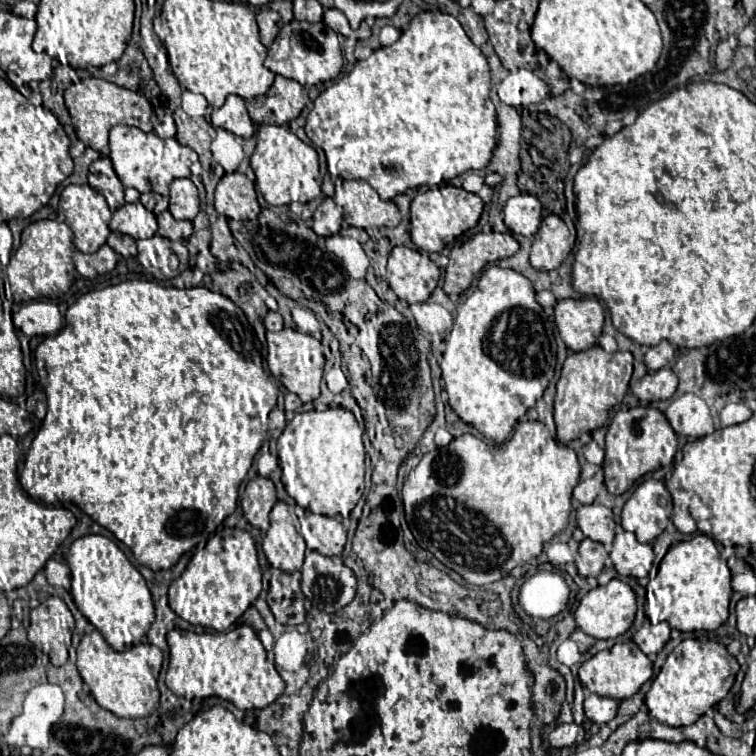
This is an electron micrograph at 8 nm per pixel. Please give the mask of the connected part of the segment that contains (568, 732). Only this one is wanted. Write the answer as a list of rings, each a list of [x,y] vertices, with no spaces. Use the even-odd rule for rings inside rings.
[[[564,723],[564,725],[558,725],[548,735],[548,741],[552,747],[562,749],[562,747],[570,747],[576,741],[576,735],[578,735],[578,725],[576,723]]]

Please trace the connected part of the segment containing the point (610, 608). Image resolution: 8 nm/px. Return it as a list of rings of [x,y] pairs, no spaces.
[[[612,579],[608,585],[596,587],[582,597],[582,601],[574,613],[574,619],[576,619],[578,629],[582,629],[586,635],[590,635],[594,639],[614,639],[618,635],[624,635],[630,629],[630,625],[634,621],[634,613],[636,613],[634,591],[620,579]]]

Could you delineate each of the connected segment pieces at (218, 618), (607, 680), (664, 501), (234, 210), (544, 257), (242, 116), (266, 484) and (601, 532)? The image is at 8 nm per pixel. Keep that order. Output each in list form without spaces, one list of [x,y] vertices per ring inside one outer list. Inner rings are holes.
[[[224,527],[204,549],[196,551],[186,571],[172,581],[168,591],[170,609],[184,621],[214,631],[226,631],[242,617],[262,591],[262,571],[256,557],[256,545],[248,531]]]
[[[624,641],[624,643],[616,643],[608,651],[596,653],[592,659],[582,663],[578,669],[578,677],[590,693],[624,701],[632,697],[652,677],[652,661],[642,651],[638,651],[638,647],[634,647],[634,641]]]
[[[642,481],[622,509],[622,527],[632,531],[640,543],[654,543],[672,515],[672,497],[662,481]]]
[[[242,173],[224,175],[216,187],[216,211],[234,221],[254,221],[260,215],[254,183]]]
[[[548,215],[534,237],[530,249],[530,265],[538,271],[558,269],[570,251],[570,231],[566,223],[558,215]]]
[[[228,95],[226,103],[220,109],[212,111],[212,125],[218,129],[226,129],[242,139],[254,135],[254,123],[246,111],[244,99],[238,95]]]
[[[254,477],[248,481],[244,497],[242,497],[242,509],[246,521],[260,529],[262,533],[268,531],[268,513],[276,503],[276,489],[274,483],[266,477]]]
[[[592,503],[592,505],[580,505],[576,509],[576,521],[578,521],[578,527],[582,529],[582,533],[592,539],[592,541],[598,541],[606,547],[612,545],[612,539],[614,539],[614,513],[612,509],[604,507],[604,505],[598,505],[598,503]]]

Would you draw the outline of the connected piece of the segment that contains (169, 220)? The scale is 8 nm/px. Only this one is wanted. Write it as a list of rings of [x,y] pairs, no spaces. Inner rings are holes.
[[[164,211],[158,215],[158,235],[172,241],[186,241],[192,235],[192,223],[176,221],[170,211]]]

